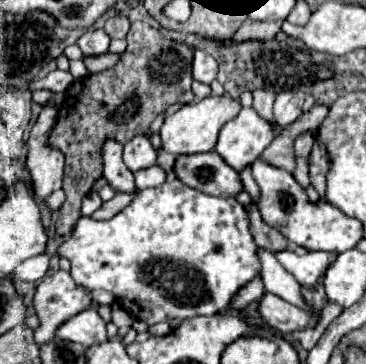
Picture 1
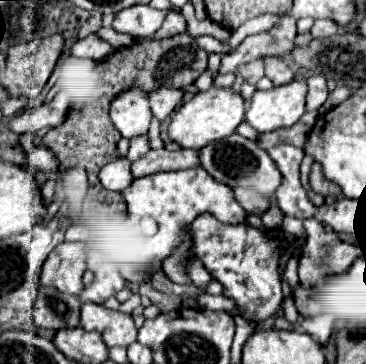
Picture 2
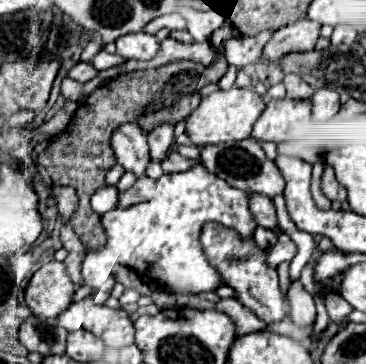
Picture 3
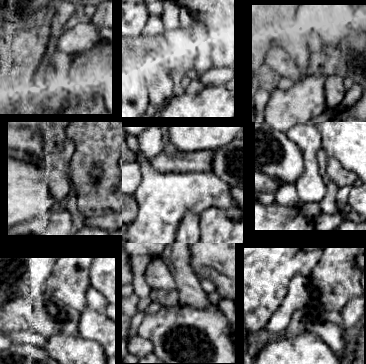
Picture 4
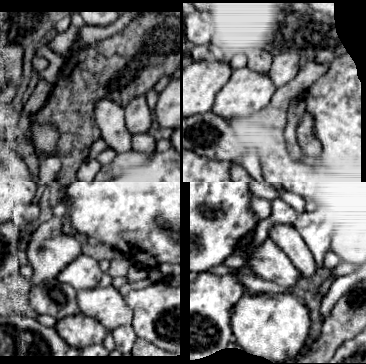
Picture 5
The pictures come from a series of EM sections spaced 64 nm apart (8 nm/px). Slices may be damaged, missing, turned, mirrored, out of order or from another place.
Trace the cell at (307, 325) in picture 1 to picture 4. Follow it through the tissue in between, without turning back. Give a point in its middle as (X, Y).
(252, 263)

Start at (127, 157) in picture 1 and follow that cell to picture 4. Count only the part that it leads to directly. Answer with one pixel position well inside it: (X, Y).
(160, 85)

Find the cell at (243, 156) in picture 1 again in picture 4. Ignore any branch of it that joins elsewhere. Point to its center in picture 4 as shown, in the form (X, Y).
(291, 109)

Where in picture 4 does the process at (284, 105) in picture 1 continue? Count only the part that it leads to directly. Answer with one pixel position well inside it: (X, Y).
(335, 88)

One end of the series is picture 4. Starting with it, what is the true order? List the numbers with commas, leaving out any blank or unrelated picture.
4, 2, 3, 5, 1

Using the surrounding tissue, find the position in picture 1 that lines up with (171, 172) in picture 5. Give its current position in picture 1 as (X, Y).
(174, 202)

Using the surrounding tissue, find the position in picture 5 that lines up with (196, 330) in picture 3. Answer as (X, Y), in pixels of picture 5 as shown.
(199, 303)

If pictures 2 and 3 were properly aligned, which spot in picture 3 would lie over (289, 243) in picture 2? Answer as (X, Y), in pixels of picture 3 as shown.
(291, 251)

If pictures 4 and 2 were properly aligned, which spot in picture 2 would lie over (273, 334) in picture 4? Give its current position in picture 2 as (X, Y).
(267, 331)

